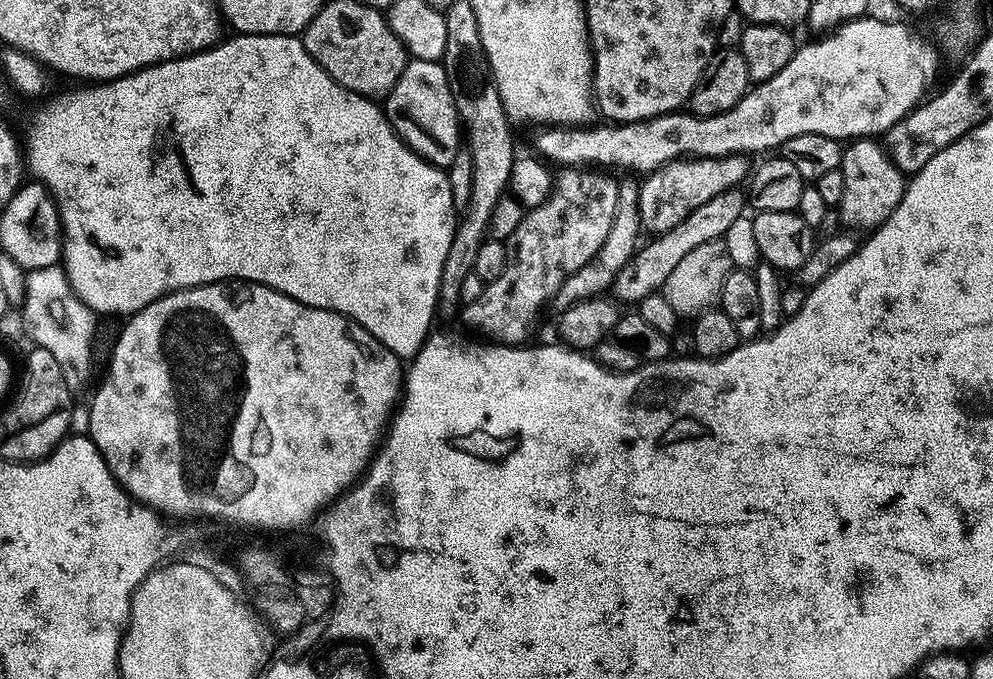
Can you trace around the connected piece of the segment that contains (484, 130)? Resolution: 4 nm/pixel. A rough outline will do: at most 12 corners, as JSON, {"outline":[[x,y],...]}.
{"outline":[[494,84],[466,144],[467,212],[490,216],[516,158],[511,123]]}

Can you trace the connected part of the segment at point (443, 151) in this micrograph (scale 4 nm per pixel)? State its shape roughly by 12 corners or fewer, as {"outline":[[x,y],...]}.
{"outline":[[409,59],[382,107],[396,135],[449,169],[462,150],[443,63]]}

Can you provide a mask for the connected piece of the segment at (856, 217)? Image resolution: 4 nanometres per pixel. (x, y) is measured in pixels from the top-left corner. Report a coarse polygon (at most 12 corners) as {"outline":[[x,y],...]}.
{"outline":[[856,138],[839,169],[848,230],[871,233],[906,187],[883,147]]}

